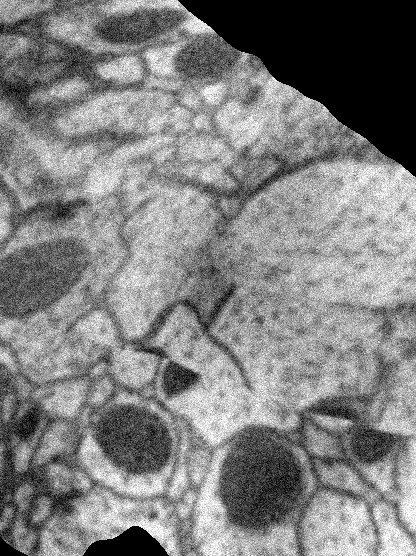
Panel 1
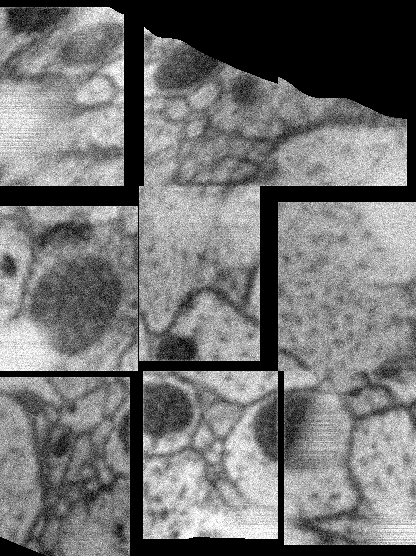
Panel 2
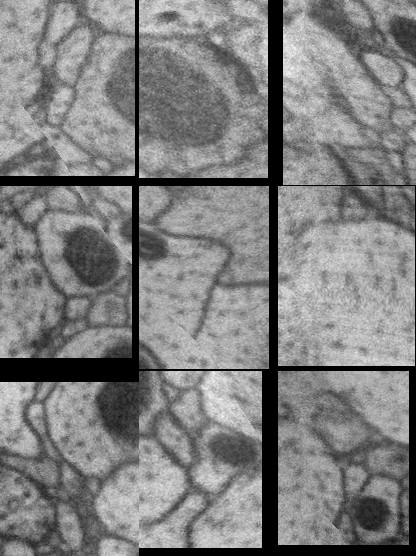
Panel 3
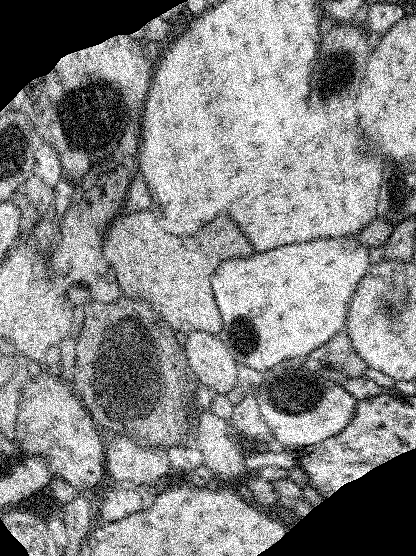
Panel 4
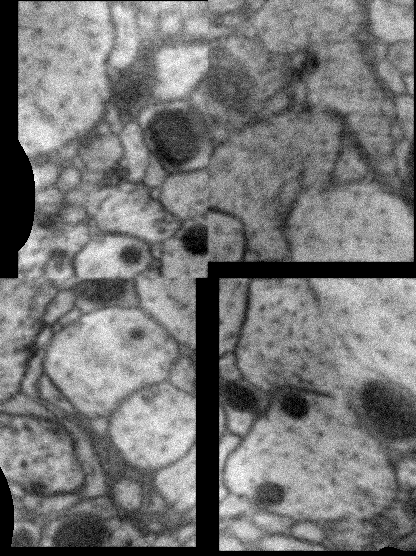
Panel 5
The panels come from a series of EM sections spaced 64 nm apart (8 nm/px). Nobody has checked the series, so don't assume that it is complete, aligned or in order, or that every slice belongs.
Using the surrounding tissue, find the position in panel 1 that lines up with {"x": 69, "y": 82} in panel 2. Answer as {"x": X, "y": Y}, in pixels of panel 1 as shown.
{"x": 88, "y": 58}

